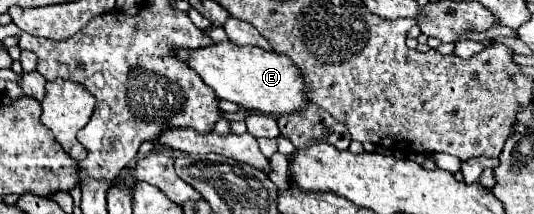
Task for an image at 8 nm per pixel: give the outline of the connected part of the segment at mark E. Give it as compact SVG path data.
M230 40L196 50L178 50L176 56L186 60L200 78L216 92L218 98L236 102L246 110L258 110L274 116L282 114L304 114L310 104L308 80L302 76L300 68L286 56L274 50L262 50L256 46L236 46Z

